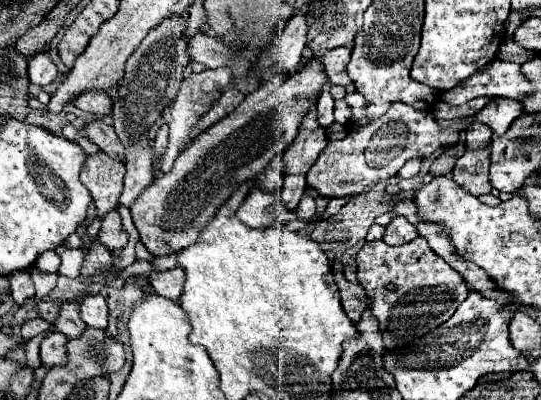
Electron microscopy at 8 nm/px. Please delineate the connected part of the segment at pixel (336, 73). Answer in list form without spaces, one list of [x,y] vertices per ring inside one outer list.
[[[338,47],[338,49],[332,49],[330,53],[324,55],[322,65],[324,65],[324,71],[328,75],[328,81],[332,85],[344,85],[346,87],[346,85],[352,83],[350,77],[346,75],[346,65],[350,61],[350,53],[352,53],[352,49]]]

